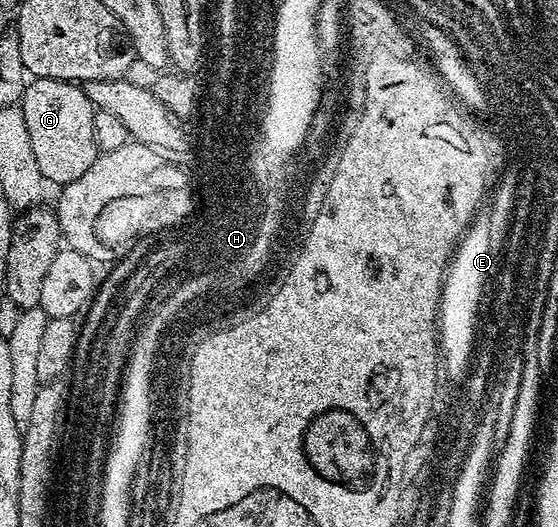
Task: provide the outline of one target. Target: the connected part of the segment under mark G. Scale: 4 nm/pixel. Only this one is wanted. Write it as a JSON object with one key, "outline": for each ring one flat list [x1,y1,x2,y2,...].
{"outline":[[34,78,26,86,19,106,23,121,27,121,31,153,35,153,35,162,46,184,64,185,91,169,99,152,95,141,95,108,84,86,67,79]]}

